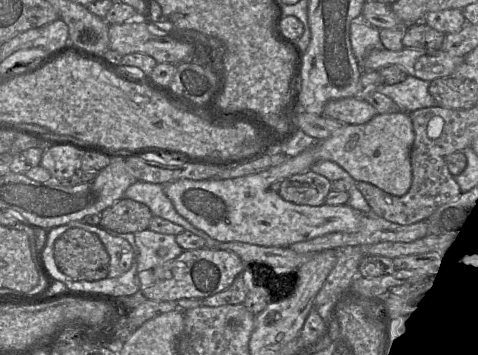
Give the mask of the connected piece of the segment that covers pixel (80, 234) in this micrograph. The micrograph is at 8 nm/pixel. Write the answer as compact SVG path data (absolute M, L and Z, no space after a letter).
M81 228L65 231L54 244L58 269L74 281L108 277L110 256L95 233Z

